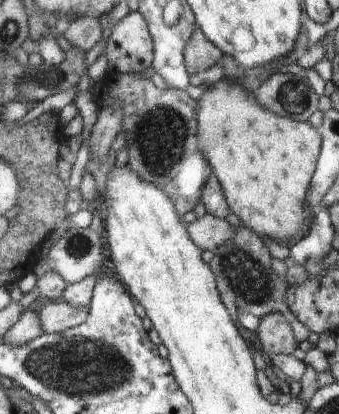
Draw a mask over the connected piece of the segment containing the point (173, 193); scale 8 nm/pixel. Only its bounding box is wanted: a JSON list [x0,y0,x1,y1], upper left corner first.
[94,71,213,217]

